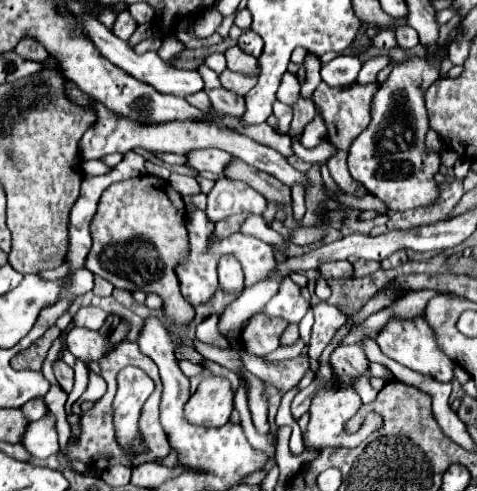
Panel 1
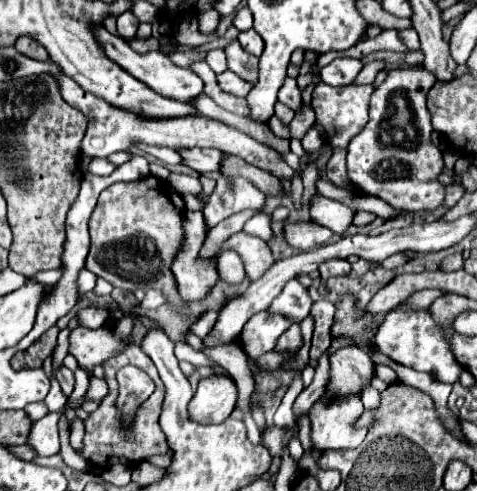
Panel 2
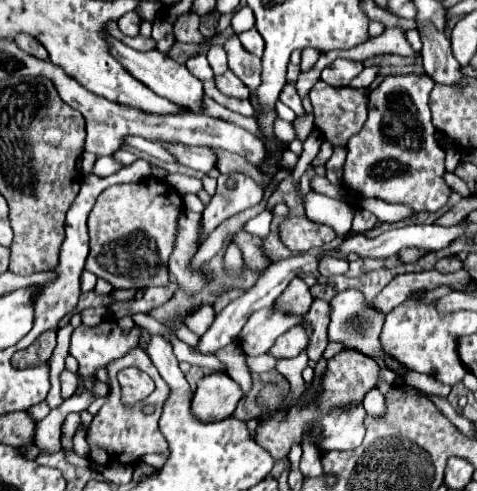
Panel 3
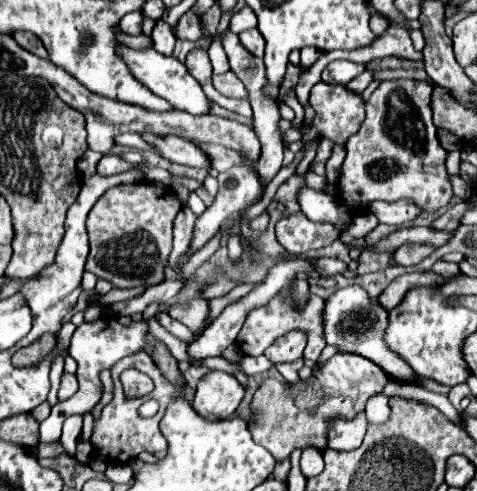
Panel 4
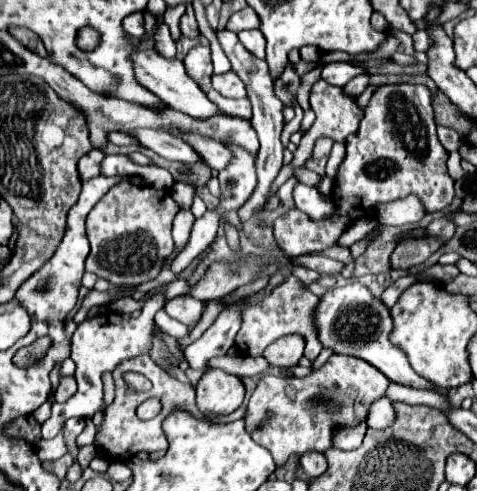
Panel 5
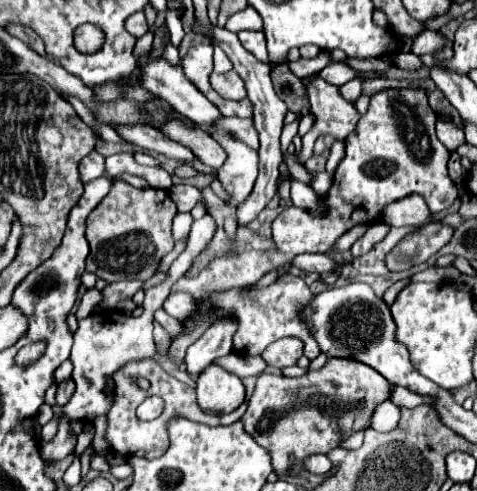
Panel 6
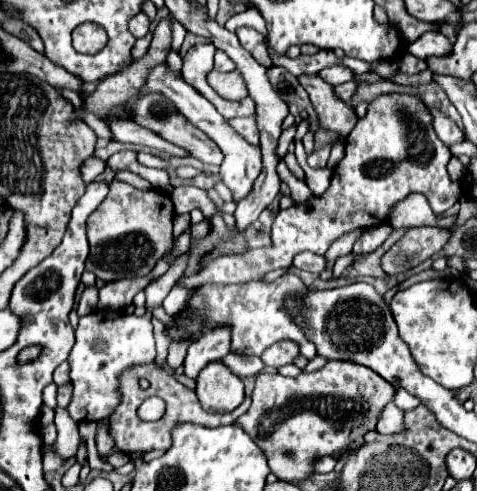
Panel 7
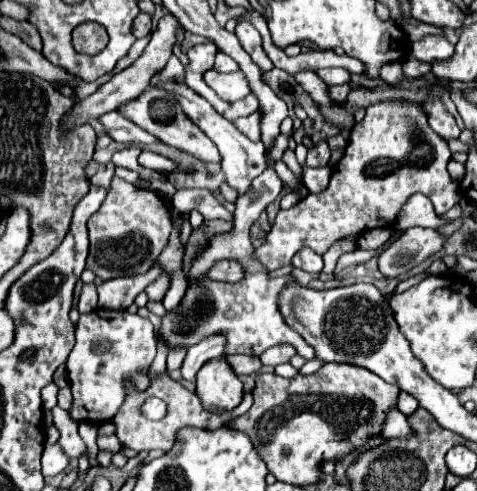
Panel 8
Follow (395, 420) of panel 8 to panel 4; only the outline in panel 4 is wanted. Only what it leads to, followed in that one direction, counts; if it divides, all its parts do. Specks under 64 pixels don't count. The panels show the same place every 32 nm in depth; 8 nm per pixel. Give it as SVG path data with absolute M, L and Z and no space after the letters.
M378 394L378 396L368 400L368 404L366 404L366 418L368 418L370 424L384 424L384 422L388 422L388 416L390 416L388 396Z

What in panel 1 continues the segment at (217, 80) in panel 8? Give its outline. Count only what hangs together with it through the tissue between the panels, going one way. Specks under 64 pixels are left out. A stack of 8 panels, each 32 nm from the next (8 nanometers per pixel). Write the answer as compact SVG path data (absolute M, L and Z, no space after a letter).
M224 70L220 74L220 82L226 90L230 92L236 92L238 96L246 96L248 90L256 84L256 78L248 78L248 76L242 76L242 74L236 74L232 70Z

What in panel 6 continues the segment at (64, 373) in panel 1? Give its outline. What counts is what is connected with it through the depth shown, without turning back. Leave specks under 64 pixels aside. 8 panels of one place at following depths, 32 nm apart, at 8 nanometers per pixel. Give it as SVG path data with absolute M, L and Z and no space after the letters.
M72 380L62 382L62 384L58 386L58 392L56 392L56 402L58 402L60 406L64 406L64 404L72 398L72 392L74 392L74 384L72 384Z

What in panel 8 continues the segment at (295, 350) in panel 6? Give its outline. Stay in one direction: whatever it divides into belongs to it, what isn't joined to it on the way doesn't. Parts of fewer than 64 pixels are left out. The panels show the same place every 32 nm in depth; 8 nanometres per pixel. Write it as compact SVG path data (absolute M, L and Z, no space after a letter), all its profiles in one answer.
M282 344L282 346L272 346L272 348L268 348L268 350L260 356L260 360L262 360L262 364L268 364L268 366L278 366L278 364L288 362L294 354L296 354L296 350L294 350L292 346Z

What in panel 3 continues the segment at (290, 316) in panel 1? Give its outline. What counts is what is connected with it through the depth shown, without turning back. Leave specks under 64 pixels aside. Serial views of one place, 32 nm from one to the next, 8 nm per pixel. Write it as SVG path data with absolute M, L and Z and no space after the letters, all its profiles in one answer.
M296 278L288 284L288 288L280 294L280 298L276 302L282 310L292 312L296 316L304 316L304 312L308 312L310 304L312 304L312 296L310 296L306 282L302 278Z

